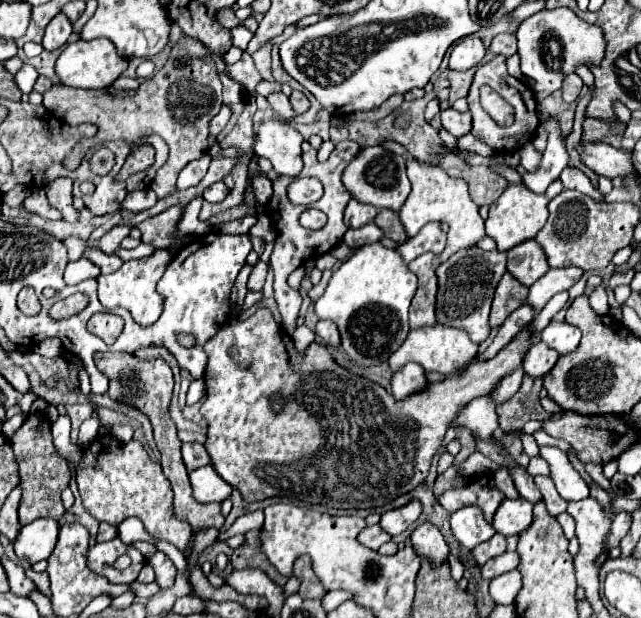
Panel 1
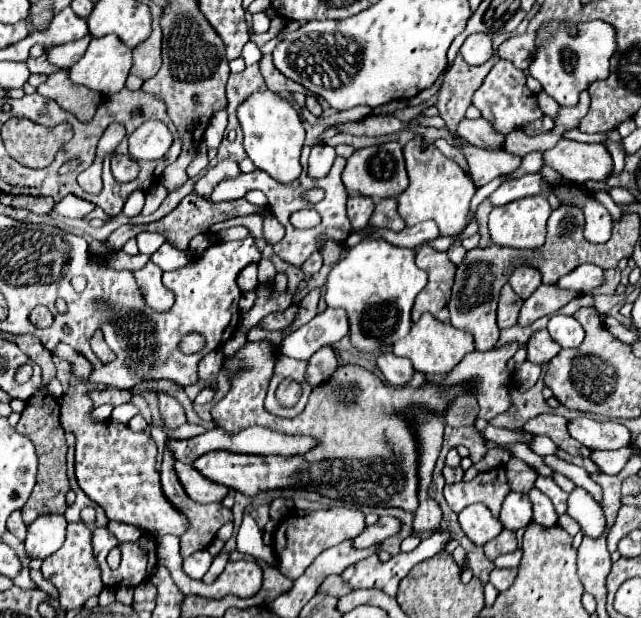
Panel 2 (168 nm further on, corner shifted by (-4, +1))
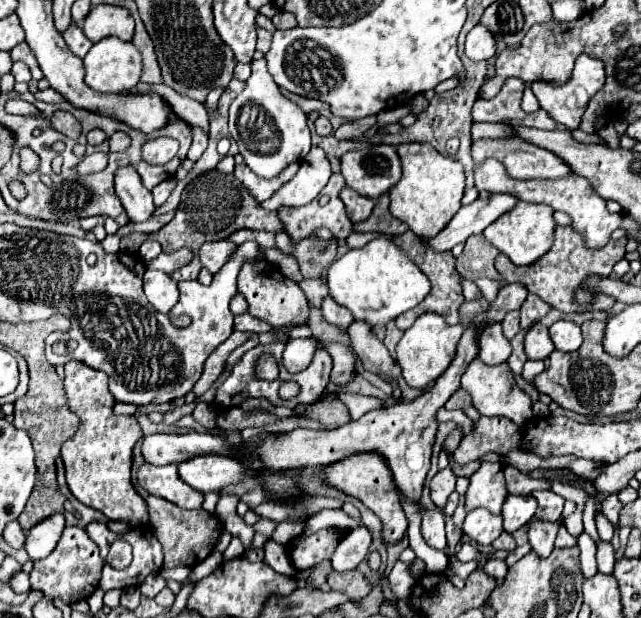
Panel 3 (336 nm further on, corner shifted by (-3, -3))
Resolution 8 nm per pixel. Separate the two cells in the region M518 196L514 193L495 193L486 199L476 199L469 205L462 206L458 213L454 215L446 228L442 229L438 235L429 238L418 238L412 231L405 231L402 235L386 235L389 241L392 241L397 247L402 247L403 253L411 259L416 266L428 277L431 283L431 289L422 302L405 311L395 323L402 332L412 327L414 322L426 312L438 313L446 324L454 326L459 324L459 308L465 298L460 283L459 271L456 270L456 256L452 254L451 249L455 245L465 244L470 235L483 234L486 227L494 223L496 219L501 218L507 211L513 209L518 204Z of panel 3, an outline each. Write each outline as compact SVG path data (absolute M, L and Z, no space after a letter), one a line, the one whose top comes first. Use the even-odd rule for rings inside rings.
M495 193L486 199L478 198L462 206L438 235L419 238L419 242L423 247L437 252L451 251L455 245L465 244L470 235L483 234L486 227L517 206L518 201L514 193Z
M405 231L402 235L386 235L389 241L392 241L397 247L402 247L403 253L411 259L416 266L428 277L431 283L431 289L426 295L426 298L422 302L412 307L408 311L405 311L397 319L395 323L402 332L406 331L409 327L412 327L414 322L420 318L426 312L438 313L446 324L454 326L459 324L459 308L462 305L465 298L463 296L463 289L460 283L459 271L456 270L456 256L451 251L437 252L423 247L419 238L412 231Z

